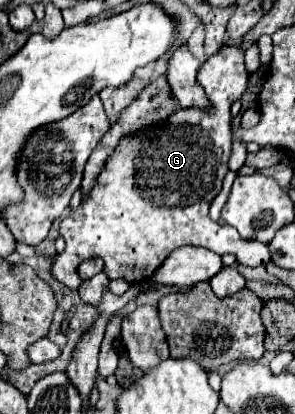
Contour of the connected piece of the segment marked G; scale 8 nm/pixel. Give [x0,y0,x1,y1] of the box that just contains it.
[52,45,270,289]

